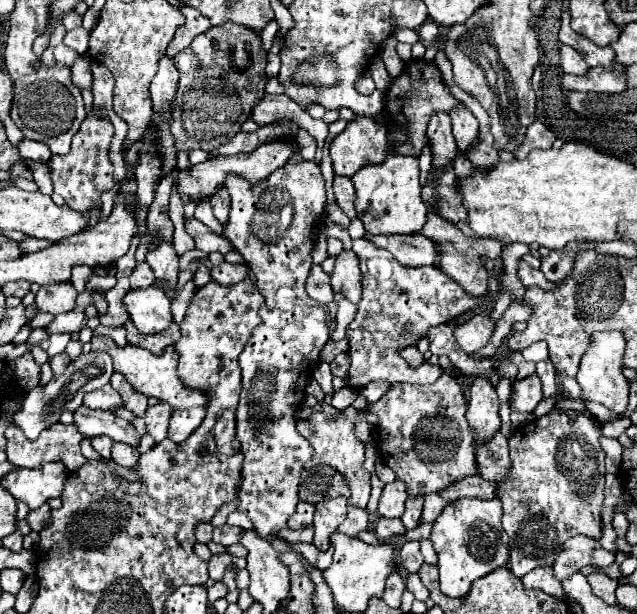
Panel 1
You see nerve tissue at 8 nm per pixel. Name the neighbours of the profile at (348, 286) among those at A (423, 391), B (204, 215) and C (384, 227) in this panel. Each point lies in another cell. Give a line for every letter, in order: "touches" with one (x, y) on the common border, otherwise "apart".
A: apart
B: apart
C: apart

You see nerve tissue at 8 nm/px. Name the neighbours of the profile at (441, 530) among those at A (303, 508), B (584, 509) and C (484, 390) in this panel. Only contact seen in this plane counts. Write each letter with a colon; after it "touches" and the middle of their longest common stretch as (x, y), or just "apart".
A: apart
B: touches (503, 529)
C: apart

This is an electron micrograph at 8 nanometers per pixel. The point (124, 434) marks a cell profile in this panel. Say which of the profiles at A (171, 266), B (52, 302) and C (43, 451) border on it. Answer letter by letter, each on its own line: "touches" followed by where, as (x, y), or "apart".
A: apart
B: apart
C: touches (78, 430)

